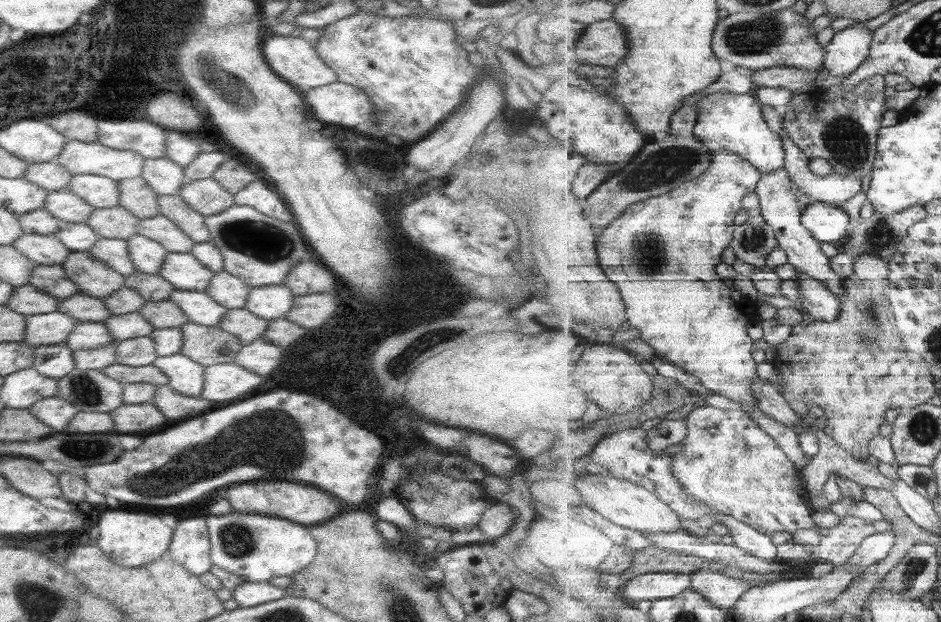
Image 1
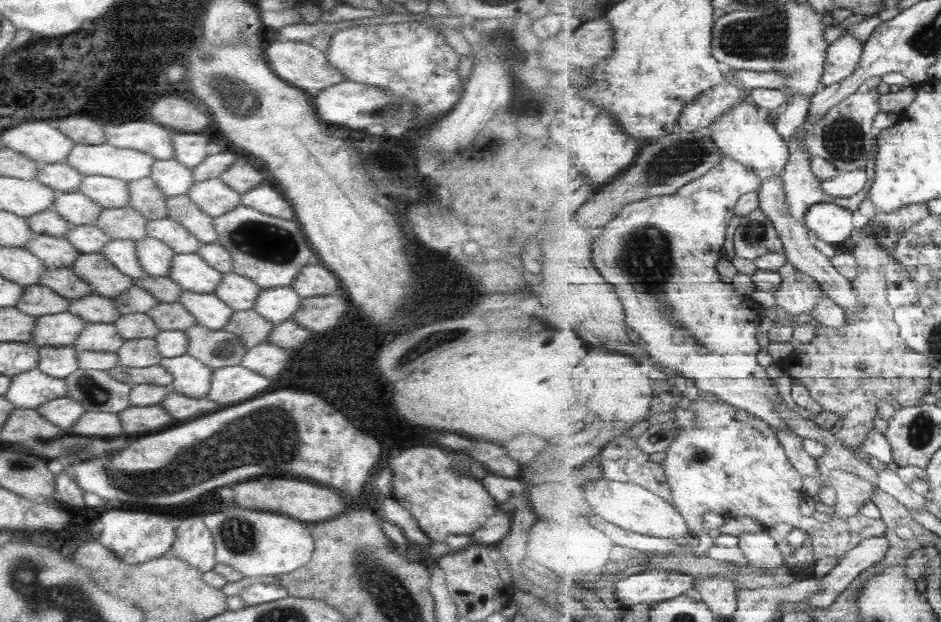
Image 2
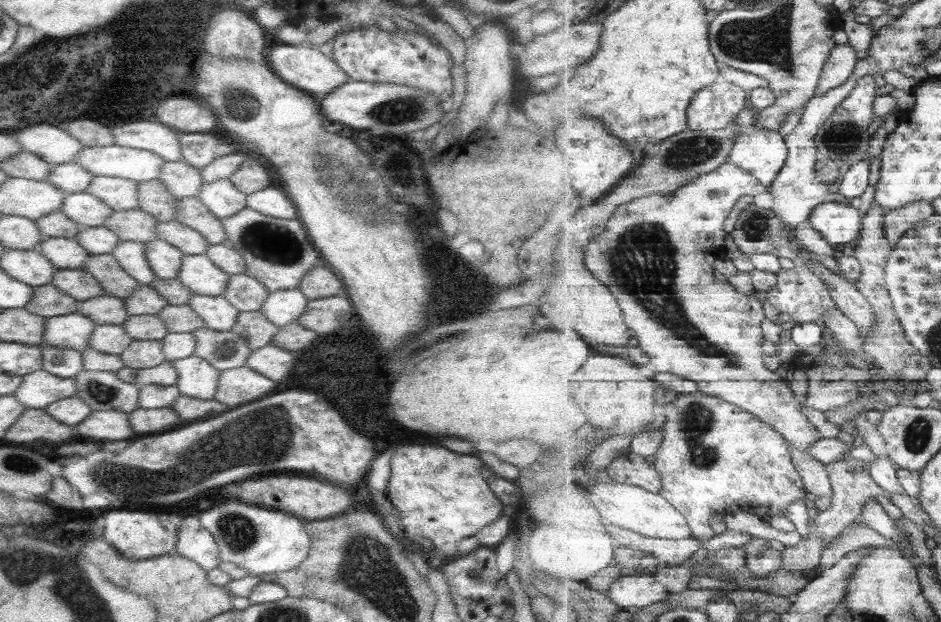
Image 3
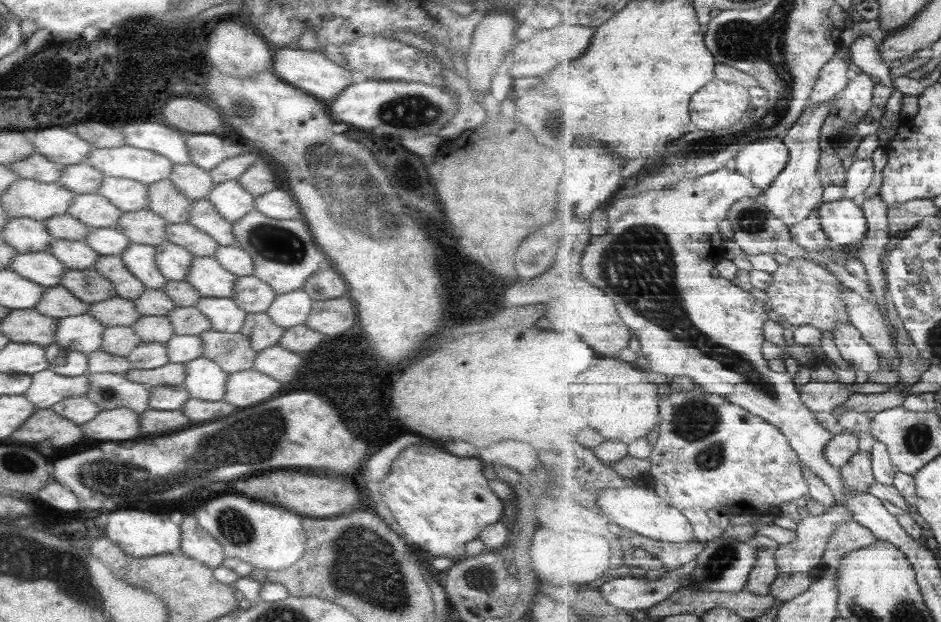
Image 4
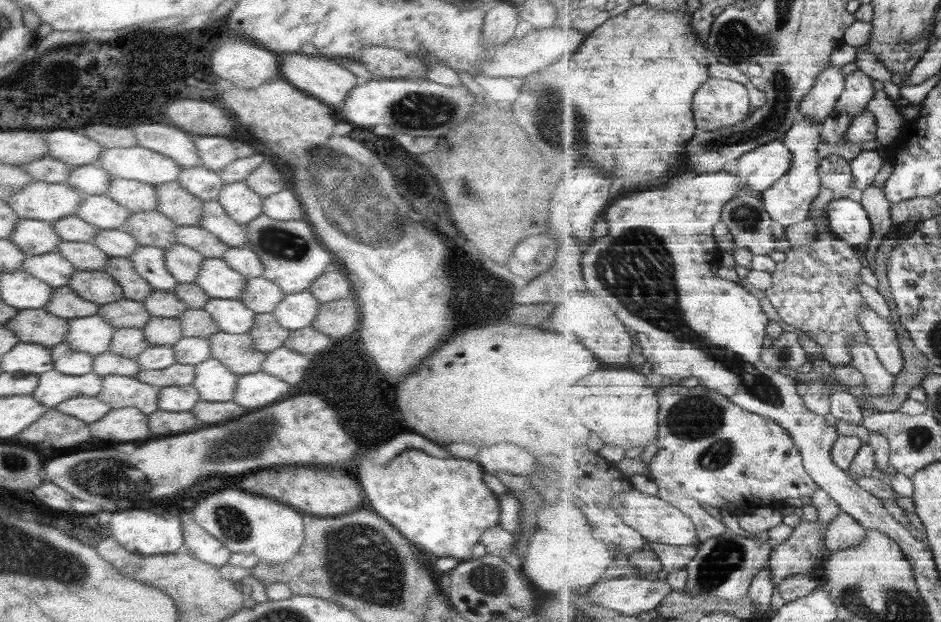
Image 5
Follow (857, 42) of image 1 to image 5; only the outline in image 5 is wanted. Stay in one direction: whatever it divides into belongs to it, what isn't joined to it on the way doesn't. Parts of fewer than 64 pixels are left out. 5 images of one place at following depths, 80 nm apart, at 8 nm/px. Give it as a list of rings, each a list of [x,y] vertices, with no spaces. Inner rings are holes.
[[[831,64],[819,73],[813,90],[800,104],[803,116],[813,117],[823,122],[837,106],[839,97],[846,87],[846,75],[841,67]]]

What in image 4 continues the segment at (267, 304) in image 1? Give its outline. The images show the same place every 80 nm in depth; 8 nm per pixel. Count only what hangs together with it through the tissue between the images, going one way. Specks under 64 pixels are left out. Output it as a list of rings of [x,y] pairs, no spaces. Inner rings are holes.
[[[302,289],[293,290],[276,295],[264,313],[275,326],[288,329],[303,324],[311,305],[313,301]]]

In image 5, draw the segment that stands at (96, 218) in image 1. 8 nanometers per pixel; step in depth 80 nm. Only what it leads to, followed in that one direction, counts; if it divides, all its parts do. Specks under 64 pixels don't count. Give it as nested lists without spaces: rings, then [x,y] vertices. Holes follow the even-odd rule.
[[[155,210],[131,213],[123,224],[123,232],[135,239],[138,246],[155,246],[169,248],[175,244],[175,228],[171,220]]]

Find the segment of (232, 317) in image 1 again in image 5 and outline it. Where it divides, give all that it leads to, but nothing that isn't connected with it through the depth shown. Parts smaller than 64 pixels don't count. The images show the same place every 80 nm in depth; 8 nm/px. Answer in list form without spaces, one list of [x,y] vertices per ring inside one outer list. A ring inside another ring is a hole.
[[[271,313],[254,314],[253,322],[248,330],[252,345],[259,352],[268,353],[282,346],[289,330],[281,328]]]

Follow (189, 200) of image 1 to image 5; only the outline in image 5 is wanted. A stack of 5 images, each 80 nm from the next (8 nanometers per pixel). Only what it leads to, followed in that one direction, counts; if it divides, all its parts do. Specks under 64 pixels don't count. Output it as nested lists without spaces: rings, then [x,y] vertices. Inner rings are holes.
[[[241,180],[224,184],[215,201],[231,221],[243,226],[249,224],[259,214],[263,214],[262,200],[263,198],[251,192]]]

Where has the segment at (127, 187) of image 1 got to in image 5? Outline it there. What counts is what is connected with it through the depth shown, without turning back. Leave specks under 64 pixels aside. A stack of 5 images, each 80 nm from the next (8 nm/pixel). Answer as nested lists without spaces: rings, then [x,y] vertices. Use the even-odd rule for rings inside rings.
[[[175,181],[154,186],[155,208],[177,226],[199,226],[202,202]]]

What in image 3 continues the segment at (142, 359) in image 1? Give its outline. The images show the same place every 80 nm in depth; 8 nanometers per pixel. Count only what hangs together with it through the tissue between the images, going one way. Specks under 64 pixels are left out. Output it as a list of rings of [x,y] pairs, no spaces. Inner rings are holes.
[[[131,340],[118,354],[121,365],[126,368],[153,368],[165,362],[158,340]]]

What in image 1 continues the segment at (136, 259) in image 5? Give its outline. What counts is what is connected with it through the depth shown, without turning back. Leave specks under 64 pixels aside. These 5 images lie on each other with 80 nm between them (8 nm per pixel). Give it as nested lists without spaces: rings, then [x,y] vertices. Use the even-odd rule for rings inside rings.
[[[98,238],[95,244],[87,251],[89,255],[99,262],[106,264],[111,270],[123,277],[131,274],[133,265],[127,255],[127,243],[118,238]]]

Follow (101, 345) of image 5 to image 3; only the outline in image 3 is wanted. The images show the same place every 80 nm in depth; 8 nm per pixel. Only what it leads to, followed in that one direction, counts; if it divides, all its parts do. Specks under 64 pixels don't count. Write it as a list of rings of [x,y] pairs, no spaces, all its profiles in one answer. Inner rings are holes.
[[[76,312],[44,319],[42,345],[79,352],[86,348],[89,333],[95,326],[90,318]]]

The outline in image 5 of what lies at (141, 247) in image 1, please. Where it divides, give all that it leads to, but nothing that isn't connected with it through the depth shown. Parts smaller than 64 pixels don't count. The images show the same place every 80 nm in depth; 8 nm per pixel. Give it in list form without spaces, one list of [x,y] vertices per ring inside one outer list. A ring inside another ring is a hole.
[[[175,243],[163,250],[165,270],[178,284],[191,284],[199,270],[203,257],[187,246]]]

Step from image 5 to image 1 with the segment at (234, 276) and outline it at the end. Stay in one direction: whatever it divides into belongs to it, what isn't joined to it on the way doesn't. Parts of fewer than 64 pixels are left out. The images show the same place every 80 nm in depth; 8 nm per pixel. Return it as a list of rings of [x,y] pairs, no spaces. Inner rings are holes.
[[[167,252],[157,271],[173,289],[193,292],[205,292],[212,274],[193,255],[181,252]]]

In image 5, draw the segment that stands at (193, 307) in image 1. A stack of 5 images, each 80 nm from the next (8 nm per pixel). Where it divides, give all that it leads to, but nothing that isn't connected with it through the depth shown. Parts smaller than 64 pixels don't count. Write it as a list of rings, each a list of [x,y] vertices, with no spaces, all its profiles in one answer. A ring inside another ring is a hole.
[[[208,298],[202,309],[214,320],[217,330],[225,334],[247,333],[253,322],[254,312],[239,300]]]

